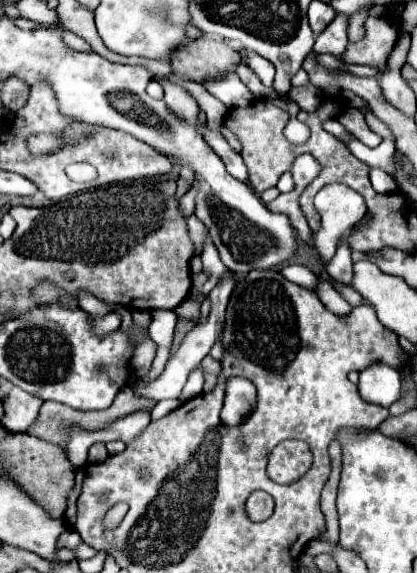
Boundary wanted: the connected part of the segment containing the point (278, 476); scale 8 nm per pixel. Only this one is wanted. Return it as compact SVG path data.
M287 440L277 444L269 456L267 474L277 484L289 484L301 478L311 466L309 446L301 440Z

